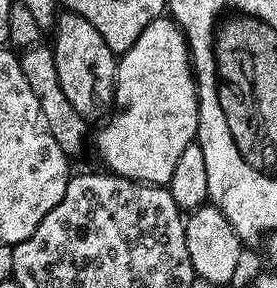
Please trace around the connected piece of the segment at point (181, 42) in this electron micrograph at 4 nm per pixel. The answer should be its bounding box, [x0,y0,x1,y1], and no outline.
[93,16,199,186]

